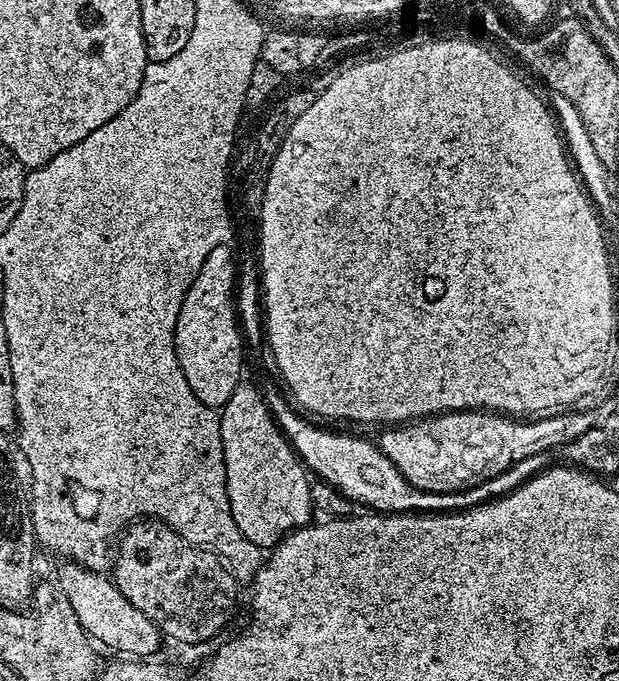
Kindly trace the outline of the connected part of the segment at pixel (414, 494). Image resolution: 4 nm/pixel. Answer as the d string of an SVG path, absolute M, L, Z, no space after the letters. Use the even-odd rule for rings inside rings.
M280 396L271 397L270 400L276 423L279 424L281 432L288 437L288 443L295 448L296 455L304 461L309 473L315 474L330 486L334 486L357 505L365 504L368 507L365 509L375 510L380 514L412 514L417 510L424 514L443 514L475 508L481 502L497 499L511 492L512 489L520 487L527 480L541 476L554 464L552 452L539 452L518 462L507 472L498 474L498 478L490 482L482 482L477 488L468 488L465 492L423 492L410 486L410 482L402 478L400 471L390 462L390 458L382 455L375 443L367 444L356 436L339 436L336 432L315 428L314 425L307 424L299 416L301 413L291 403L289 404Z

